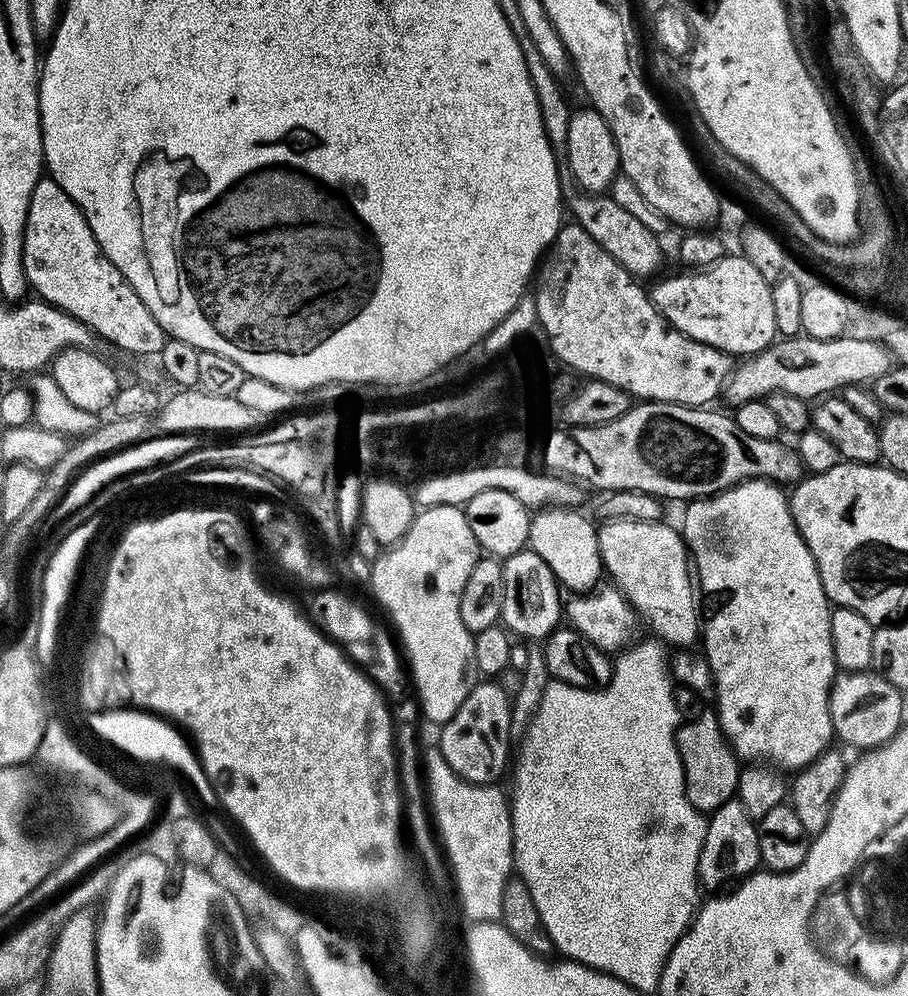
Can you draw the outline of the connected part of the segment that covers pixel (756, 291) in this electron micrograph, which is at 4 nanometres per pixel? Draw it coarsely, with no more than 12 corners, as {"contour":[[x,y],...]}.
{"contour":[[741,254],[680,270],[683,336],[736,358],[777,339],[772,285]]}

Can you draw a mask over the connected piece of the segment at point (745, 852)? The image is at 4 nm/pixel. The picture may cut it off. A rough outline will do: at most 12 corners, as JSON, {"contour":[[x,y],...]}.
{"contour":[[739,799],[707,817],[696,874],[716,888],[761,867]]}

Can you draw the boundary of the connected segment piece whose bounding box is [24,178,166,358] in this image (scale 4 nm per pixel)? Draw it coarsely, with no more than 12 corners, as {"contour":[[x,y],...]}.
{"contour":[[51,178],[24,231],[29,289],[136,356],[164,327]]}

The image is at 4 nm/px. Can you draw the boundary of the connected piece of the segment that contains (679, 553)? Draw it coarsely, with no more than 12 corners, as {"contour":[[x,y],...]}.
{"contour":[[609,519],[604,571],[668,646],[702,636],[684,537]]}

